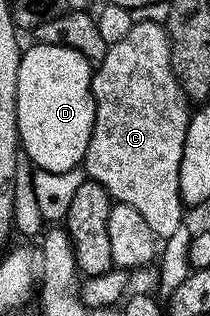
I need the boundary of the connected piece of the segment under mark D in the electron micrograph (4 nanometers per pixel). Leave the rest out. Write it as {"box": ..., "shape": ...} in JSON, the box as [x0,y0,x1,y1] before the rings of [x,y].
{"box":[16,44,96,173],"shape":[[[32,44],[21,53],[16,85],[16,127],[20,133],[20,150],[28,153],[35,169],[64,173],[83,163],[96,115],[92,99],[93,73],[93,63],[65,46]]]}

